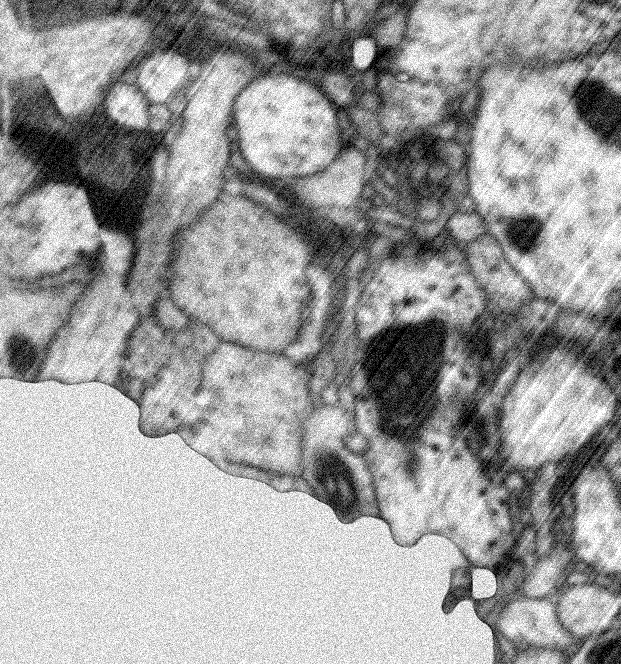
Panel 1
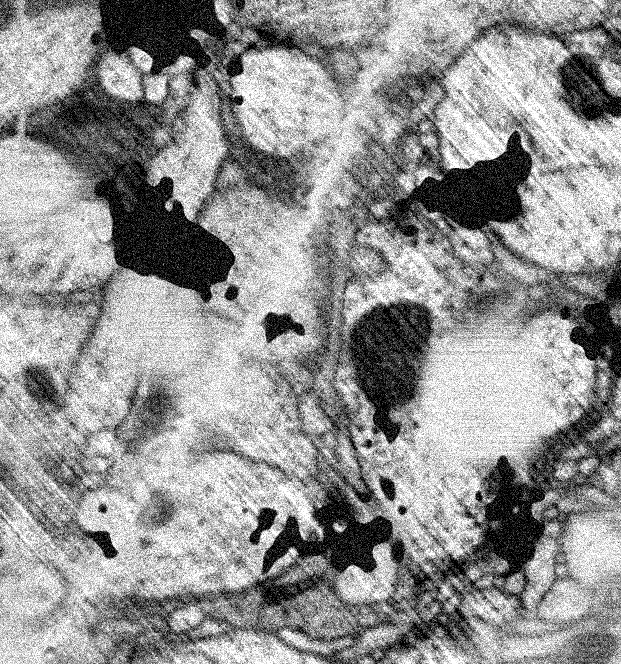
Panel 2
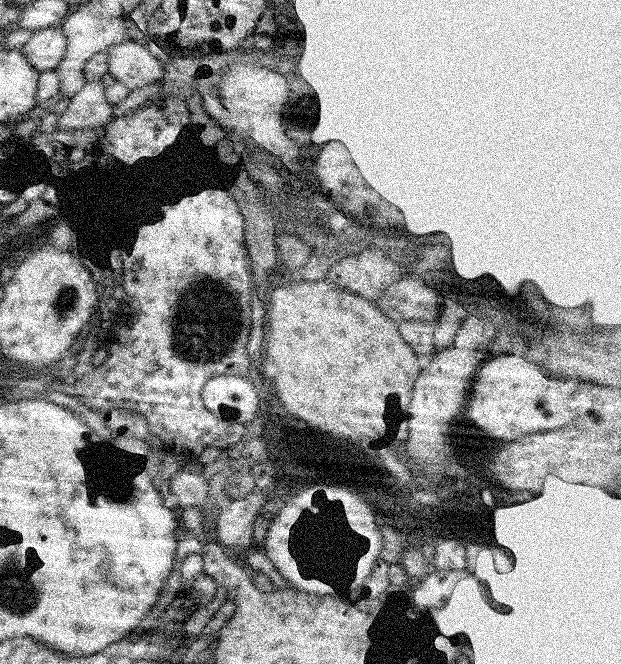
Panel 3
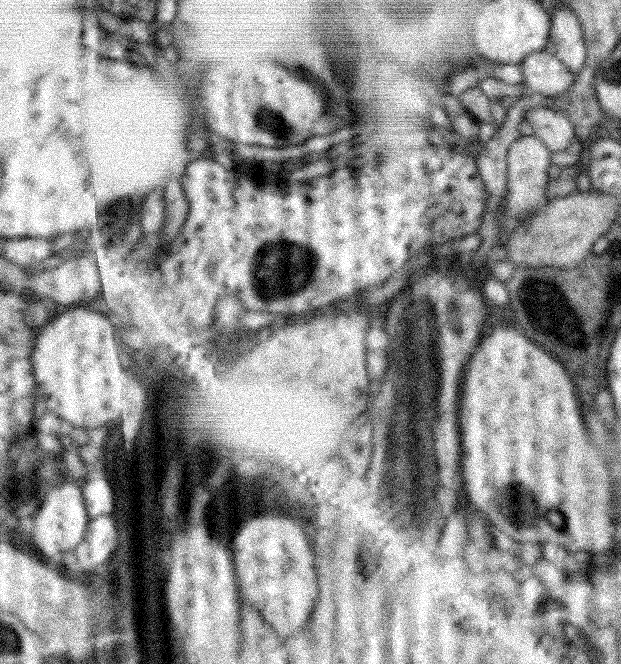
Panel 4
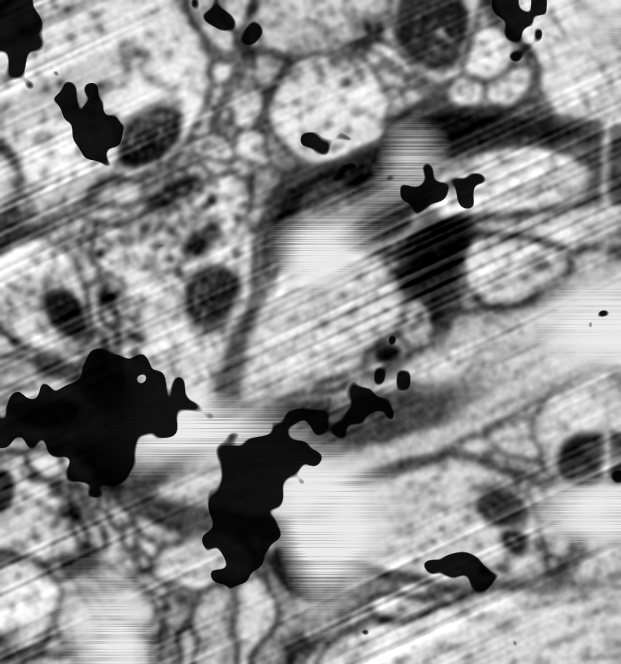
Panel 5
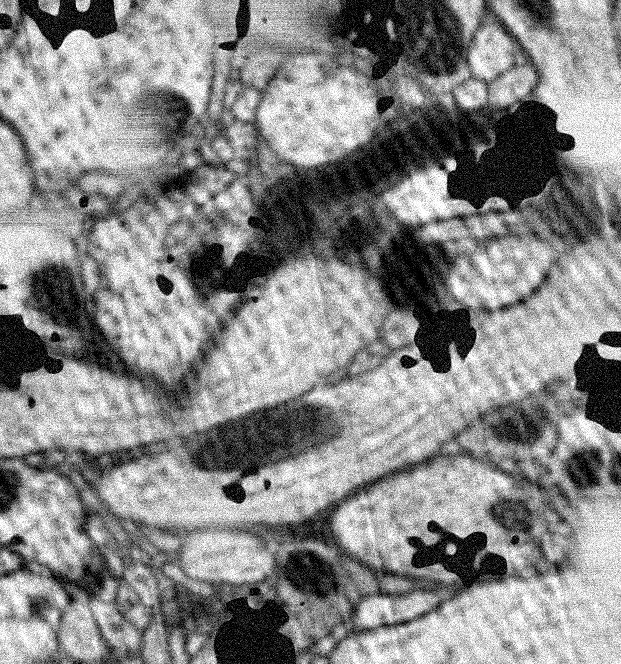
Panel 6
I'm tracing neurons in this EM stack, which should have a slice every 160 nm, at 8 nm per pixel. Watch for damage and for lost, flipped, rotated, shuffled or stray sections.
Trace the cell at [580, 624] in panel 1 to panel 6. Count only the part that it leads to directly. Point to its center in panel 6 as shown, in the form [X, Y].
[80, 640]

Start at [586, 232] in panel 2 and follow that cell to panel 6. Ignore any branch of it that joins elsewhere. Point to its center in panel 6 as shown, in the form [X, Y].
[111, 66]

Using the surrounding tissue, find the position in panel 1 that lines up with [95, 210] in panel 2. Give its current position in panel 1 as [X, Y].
[78, 200]

